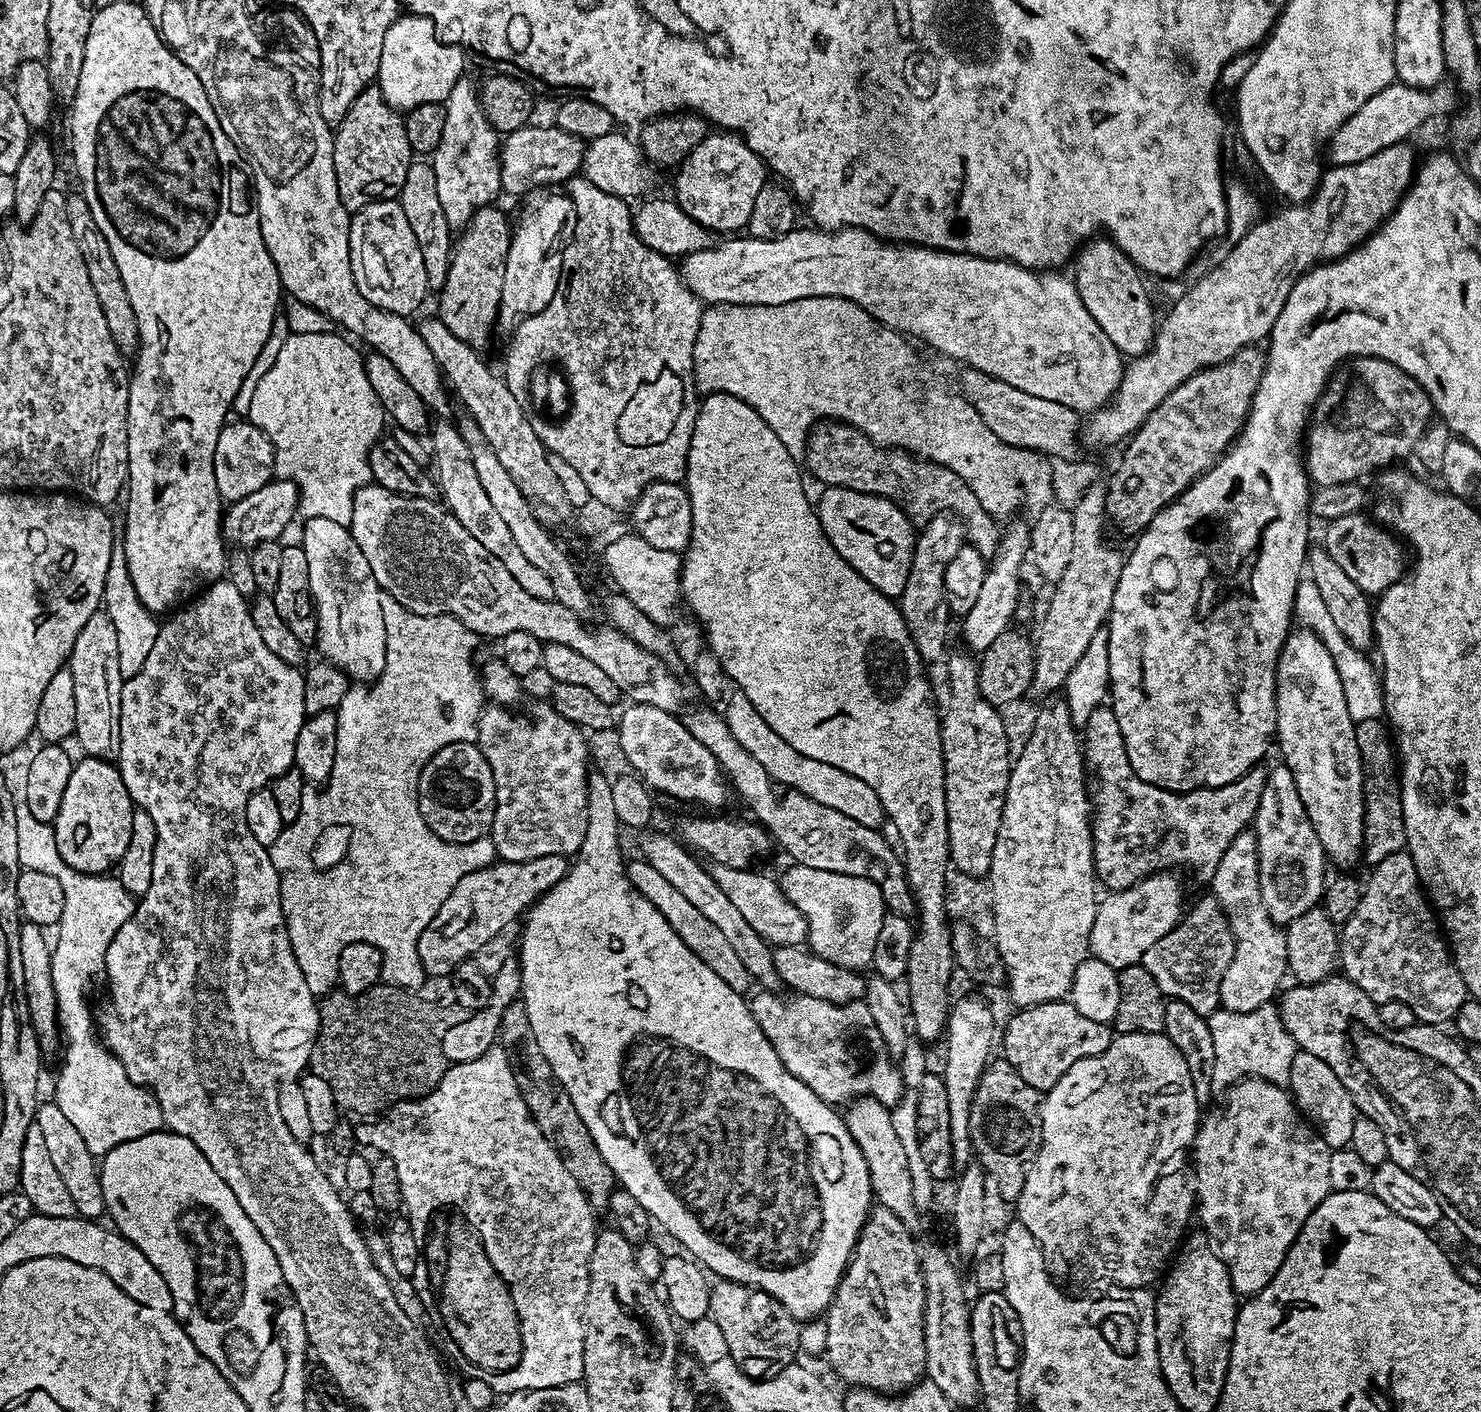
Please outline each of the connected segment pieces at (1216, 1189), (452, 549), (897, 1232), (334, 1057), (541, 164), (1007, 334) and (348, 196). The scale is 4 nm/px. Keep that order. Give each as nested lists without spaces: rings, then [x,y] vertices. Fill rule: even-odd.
[[[1245,1078],[1231,1085],[1223,1093],[1223,1096],[1224,1105],[1217,1112],[1210,1113],[1209,1116],[1207,1113],[1201,1119],[1199,1128],[1196,1129],[1196,1143],[1194,1145],[1195,1211],[1198,1213],[1198,1220],[1200,1216],[1200,1224],[1205,1228],[1203,1231],[1206,1233],[1207,1239],[1212,1247],[1216,1249],[1217,1256],[1222,1258],[1222,1262],[1230,1274],[1230,1282],[1237,1297],[1251,1298],[1258,1290],[1262,1290],[1262,1286],[1266,1286],[1270,1282],[1270,1278],[1274,1278],[1274,1274],[1282,1266],[1286,1254],[1291,1250],[1292,1244],[1298,1238],[1306,1218],[1310,1218],[1312,1211],[1332,1191],[1330,1186],[1330,1154],[1333,1149],[1326,1146],[1326,1142],[1321,1138],[1319,1132],[1301,1116],[1295,1100],[1279,1084],[1271,1084],[1265,1080],[1255,1078]]]
[[[375,482],[363,484],[361,488],[354,494],[354,506],[352,507],[351,522],[352,537],[354,542],[358,542],[358,546],[362,550],[362,554],[366,554],[366,562],[370,562],[370,570],[374,574],[374,578],[378,582],[381,592],[390,594],[391,600],[394,602],[402,602],[402,606],[408,612],[414,614],[422,614],[423,616],[452,616],[455,620],[465,624],[470,632],[475,632],[477,637],[495,636],[501,638],[514,631],[526,631],[532,634],[534,638],[547,644],[561,644],[562,646],[570,646],[570,650],[578,650],[578,654],[582,654],[582,658],[590,658],[590,662],[594,662],[606,674],[606,678],[610,678],[610,682],[614,682],[614,686],[618,686],[618,690],[633,704],[649,704],[650,706],[658,706],[658,710],[666,710],[673,714],[679,713],[681,710],[680,703],[684,700],[684,688],[680,685],[680,680],[667,668],[665,661],[659,656],[655,656],[650,650],[646,650],[642,646],[638,646],[638,642],[634,642],[630,638],[626,638],[626,634],[622,634],[611,626],[604,626],[601,632],[595,632],[592,628],[584,625],[585,621],[572,610],[566,610],[566,606],[562,606],[562,602],[557,600],[539,600],[530,594],[526,594],[526,590],[522,590],[522,586],[518,586],[518,582],[514,582],[514,578],[510,575],[510,570],[506,570],[506,566],[502,566],[502,562],[498,562],[498,558],[494,558],[494,554],[490,554],[490,550],[486,550],[486,546],[482,546],[482,542],[478,542],[478,538],[474,538],[474,534],[470,534],[470,530],[466,530],[466,526],[462,526],[462,522],[458,522],[458,518],[453,512],[448,511],[447,507],[439,499],[433,498],[427,500],[421,496],[407,496],[406,494],[398,494],[394,490],[386,490],[386,486]]]
[[[879,1202],[868,1209],[868,1216],[856,1238],[856,1248],[844,1267],[844,1277],[828,1306],[826,1321],[826,1359],[845,1380],[845,1385],[872,1388],[889,1394],[907,1390],[925,1375],[926,1338],[924,1337],[924,1283],[920,1273],[918,1244],[912,1241],[913,1229]]]
[[[381,982],[357,996],[348,996],[344,992],[333,990],[319,1001],[320,1028],[316,1032],[308,1068],[311,1075],[322,1078],[322,1082],[330,1086],[337,1109],[344,1111],[345,1108],[346,1111],[353,1112],[348,1114],[356,1118],[372,1118],[388,1108],[393,1108],[400,1100],[419,1100],[435,1090],[438,1082],[442,1082],[445,1059],[438,1058],[436,1052],[424,1056],[424,1052],[416,1050],[422,1050],[422,1034],[426,1042],[430,1034],[428,1028],[434,1028],[434,1032],[430,1034],[432,1040],[440,1040],[442,1029],[449,1023],[450,1017],[436,1008],[431,1008],[426,1001],[419,1000],[418,997],[420,996],[415,991]],[[416,1036],[420,1038],[418,1044],[414,1042]]]
[[[529,122],[523,128],[507,133],[500,146],[500,186],[505,193],[509,192],[517,198],[529,192],[545,189],[547,186],[560,186],[560,183],[571,181],[584,167],[585,141],[579,140],[574,134],[566,134],[561,128],[549,126],[543,128],[537,122]]]
[[[797,227],[787,232],[782,238],[763,240],[744,234],[739,238],[724,238],[721,242],[713,243],[710,248],[703,248],[694,254],[683,257],[678,267],[684,285],[695,294],[705,305],[741,304],[742,306],[782,306],[786,302],[798,302],[798,298],[818,298],[819,296],[837,296],[846,298],[862,310],[866,310],[876,320],[877,324],[885,324],[887,328],[894,329],[905,338],[913,341],[921,340],[929,344],[936,352],[949,356],[952,360],[961,360],[964,368],[973,368],[987,376],[998,378],[1014,386],[1018,390],[1026,390],[1026,394],[1034,394],[1034,398],[1046,398],[1049,402],[1062,402],[1062,406],[1070,406],[1070,410],[1081,414],[1093,414],[1105,407],[1119,390],[1119,384],[1125,374],[1126,360],[1122,356],[1105,331],[1090,316],[1082,298],[1079,297],[1073,281],[1066,275],[1041,274],[1039,271],[1024,268],[1020,264],[1013,264],[1011,260],[987,260],[984,256],[969,256],[961,252],[942,252],[934,248],[921,248],[915,244],[899,244],[880,239],[864,228],[838,228],[835,230],[817,230],[815,227]]]
[[[369,86],[354,98],[346,118],[335,125],[332,138],[334,150],[334,174],[338,182],[338,198],[349,213],[379,200],[394,200],[399,197],[406,183],[406,170],[414,162],[410,138],[406,138],[404,116],[386,102],[378,86]]]

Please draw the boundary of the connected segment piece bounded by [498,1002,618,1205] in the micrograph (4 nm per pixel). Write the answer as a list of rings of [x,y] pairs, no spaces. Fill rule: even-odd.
[[[507,1003],[502,1014],[499,1035],[499,1047],[508,1055],[512,1073],[516,1076],[516,1085],[544,1137],[556,1148],[562,1158],[566,1170],[586,1194],[588,1201],[596,1205],[608,1204],[618,1181],[615,1174],[606,1168],[600,1160],[598,1146],[594,1146],[594,1138],[590,1138],[590,1130],[586,1130],[586,1122],[574,1110],[574,1102],[570,1102],[570,1094],[558,1082],[554,1070],[550,1070],[550,1062],[546,1062],[546,1054],[542,1054],[542,1046],[534,1038],[534,1030],[530,1030],[530,1018],[526,1014],[523,1003]]]

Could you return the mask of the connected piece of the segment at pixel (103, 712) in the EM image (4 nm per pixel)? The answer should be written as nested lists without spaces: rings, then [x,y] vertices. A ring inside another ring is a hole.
[[[102,610],[90,614],[82,634],[72,647],[67,667],[74,674],[74,714],[76,730],[74,740],[80,743],[84,756],[97,756],[99,760],[115,761],[120,754],[120,695],[126,679],[120,673],[122,658],[118,654],[118,634],[114,622]]]

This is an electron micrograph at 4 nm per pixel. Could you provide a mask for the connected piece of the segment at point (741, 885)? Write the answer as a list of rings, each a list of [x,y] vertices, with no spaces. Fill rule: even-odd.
[[[713,863],[710,868],[714,882],[730,898],[730,902],[742,913],[742,918],[754,926],[754,930],[769,945],[803,945],[808,939],[808,919],[782,894],[779,883],[752,868],[731,868],[725,864]]]

